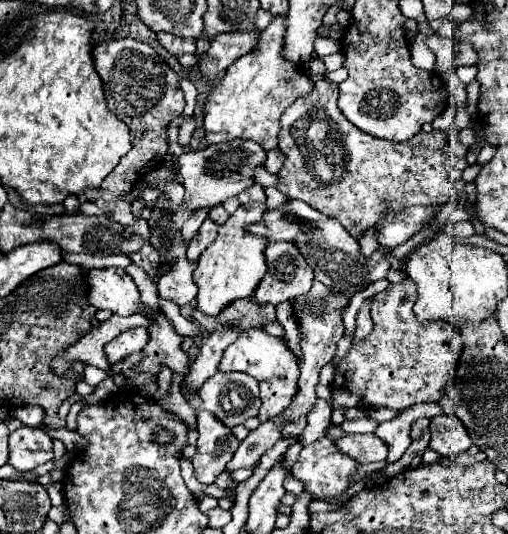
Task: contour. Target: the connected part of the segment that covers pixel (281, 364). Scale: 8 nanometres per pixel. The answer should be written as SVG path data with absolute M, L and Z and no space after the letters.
M261 329L243 331L239 335L239 339L223 351L219 371L225 371L225 373L243 371L243 373L249 373L251 377L255 377L259 381L261 407L259 407L257 419L261 423L281 415L291 405L291 401L293 401L293 397L297 395L297 389L299 389L297 387L297 379L299 379L299 361L297 361L297 357L287 349L287 345L279 337L271 337Z

